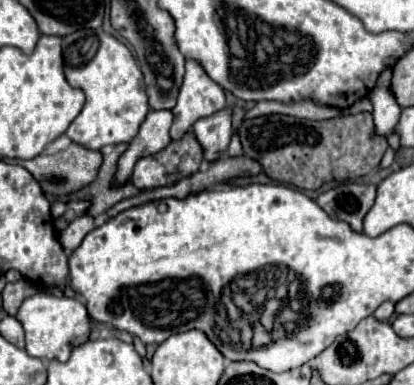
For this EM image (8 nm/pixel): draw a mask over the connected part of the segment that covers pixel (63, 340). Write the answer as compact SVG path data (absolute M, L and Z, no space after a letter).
M38 291L32 297L26 297L20 305L16 319L22 323L26 331L26 351L38 359L62 359L70 357L70 351L88 341L90 335L90 321L88 311L78 299L70 297L56 297L46 291Z

